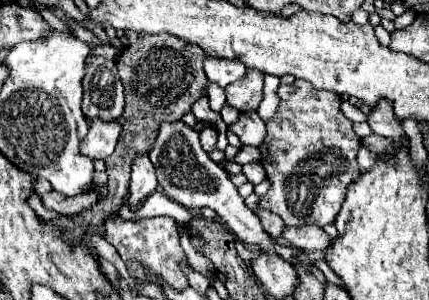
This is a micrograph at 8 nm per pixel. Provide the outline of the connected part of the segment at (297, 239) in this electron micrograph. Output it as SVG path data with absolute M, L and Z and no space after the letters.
M286 226L284 228L284 238L296 250L302 250L302 252L312 252L312 250L326 252L326 248L332 242L330 236L322 228L318 228L318 226L298 226L298 228Z

